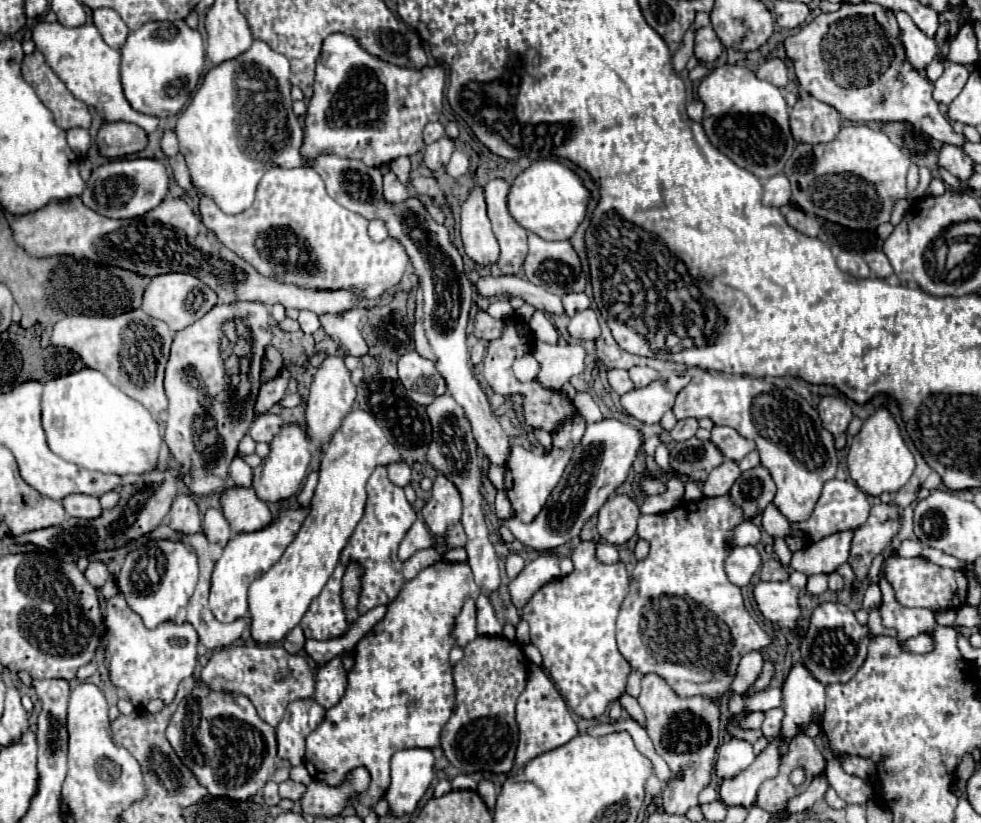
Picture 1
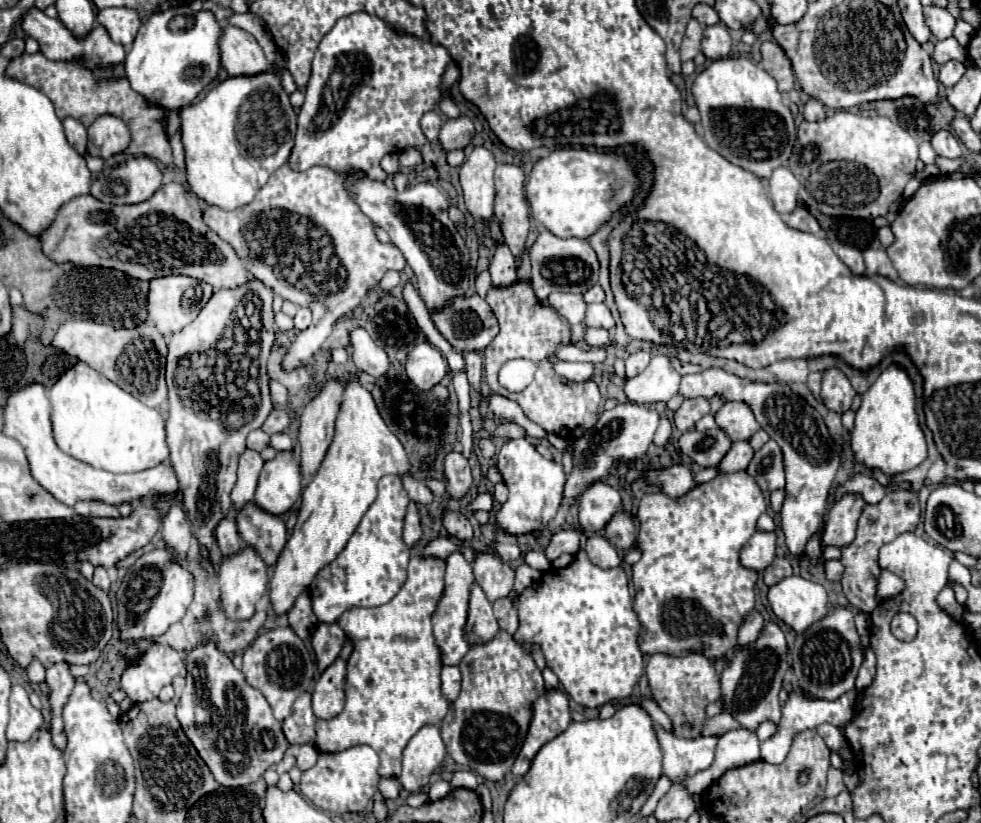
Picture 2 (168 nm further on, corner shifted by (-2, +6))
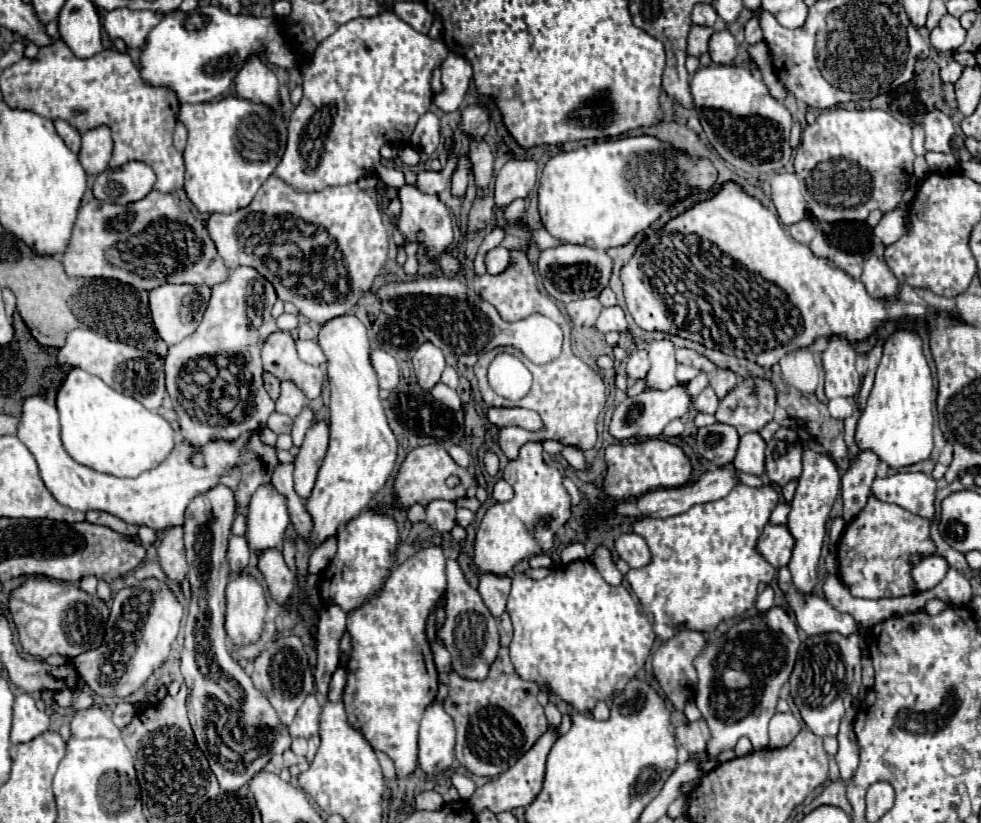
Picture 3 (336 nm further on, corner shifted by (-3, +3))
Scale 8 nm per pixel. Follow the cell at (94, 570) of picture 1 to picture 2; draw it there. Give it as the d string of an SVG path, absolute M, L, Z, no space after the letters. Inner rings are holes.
M98 566L98 568L94 570L92 584L94 584L94 586L98 586L98 588L102 588L104 592L108 592L108 590L110 590L110 578L108 578L108 572L106 572L102 566Z

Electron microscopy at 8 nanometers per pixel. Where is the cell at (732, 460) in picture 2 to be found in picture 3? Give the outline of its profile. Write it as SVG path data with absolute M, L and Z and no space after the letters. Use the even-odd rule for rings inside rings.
M747 433L741 437L733 465L741 473L761 475L765 471L765 441L759 433Z

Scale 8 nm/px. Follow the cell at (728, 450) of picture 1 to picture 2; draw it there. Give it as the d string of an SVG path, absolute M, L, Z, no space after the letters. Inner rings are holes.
M724 402L716 414L716 426L722 428L732 442L750 440L760 430L752 410L742 402Z

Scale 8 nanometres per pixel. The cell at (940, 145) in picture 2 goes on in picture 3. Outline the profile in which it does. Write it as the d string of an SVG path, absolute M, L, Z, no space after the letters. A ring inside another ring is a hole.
M933 109L925 113L923 117L923 129L925 129L925 149L927 151L939 151L939 153L951 153L951 139L955 135L951 119Z

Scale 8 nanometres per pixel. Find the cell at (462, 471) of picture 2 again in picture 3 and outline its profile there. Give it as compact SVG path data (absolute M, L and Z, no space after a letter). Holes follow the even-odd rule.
M453 445L453 447L449 449L449 455L451 455L453 461L455 461L457 465L461 465L461 467L467 467L469 461L471 461L469 451L467 451L465 447L461 447L461 445Z

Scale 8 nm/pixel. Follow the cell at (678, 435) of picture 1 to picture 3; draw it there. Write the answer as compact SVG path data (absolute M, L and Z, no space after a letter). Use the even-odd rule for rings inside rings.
M705 387L703 393L697 395L695 401L693 401L693 407L697 411L703 411L703 413L715 413L717 411L717 405L719 405L719 399L717 399L713 387Z

